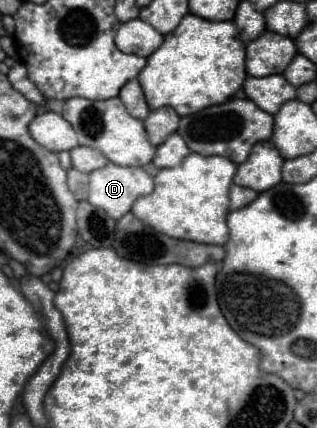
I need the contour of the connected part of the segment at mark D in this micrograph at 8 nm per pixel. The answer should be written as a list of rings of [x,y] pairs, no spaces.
[[[107,164],[89,174],[89,204],[105,210],[113,220],[123,218],[139,196],[153,192],[153,178],[143,168]]]

